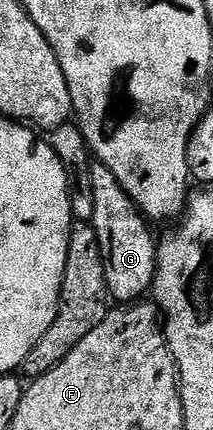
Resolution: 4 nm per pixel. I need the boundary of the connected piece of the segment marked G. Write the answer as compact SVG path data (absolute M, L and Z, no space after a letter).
M101 164L95 165L94 175L91 176L90 182L94 185L94 190L92 189L92 219L94 218L94 226L98 230L103 230L106 233L106 250L104 249L104 261L106 263L106 279L110 285L110 293L119 303L122 304L133 304L139 300L145 299L147 295L151 293L154 289L154 277L158 275L158 252L160 249L159 239L154 239L154 234L150 229L152 229L151 223L148 221L145 214L142 213L140 207L130 198L130 193L122 187L121 182L116 180L116 176L111 172L109 168Z

